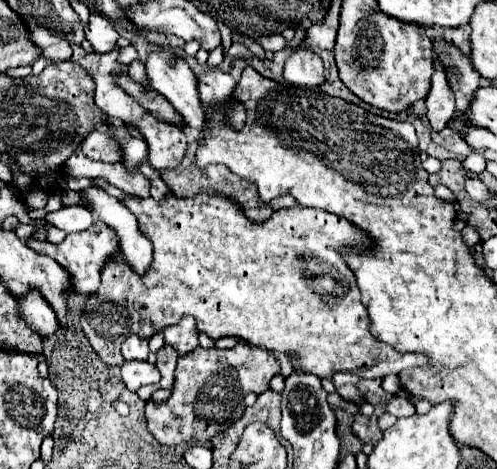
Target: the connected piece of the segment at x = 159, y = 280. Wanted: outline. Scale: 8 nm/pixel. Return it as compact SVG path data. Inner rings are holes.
M211 189L200 192L194 198L176 198L174 194L166 194L164 200L156 202L154 198L136 198L136 196L128 196L124 200L124 206L134 212L134 216L138 218L138 230L148 236L148 240L154 246L154 260L150 264L150 268L144 274L134 274L134 270L124 262L122 254L116 254L116 258L112 258L112 262L108 262L108 266L104 266L104 274L102 274L102 282L100 282L100 290L96 290L96 294L90 294L86 306L82 308L82 318L80 318L80 326L86 338L90 338L88 342L92 344L94 352L98 354L98 358L102 358L102 362L106 362L108 366L120 366L120 346L124 342L124 338L128 338L128 334L140 334L140 338L152 338L154 334L162 332L162 328L166 326L174 326L180 322L182 316L194 316L196 320L196 330L208 334L210 338L222 338L222 336L234 336L240 338L242 342L256 346L256 348L264 348L270 352L284 352L284 354L296 354L298 358L298 370L306 372L306 374L316 374L318 378L330 378L334 372L350 372L356 374L360 378L384 378L388 374L398 374L400 370L412 368L412 366L424 366L424 362L428 362L422 354L398 354L396 350L392 350L390 346L384 346L384 342L378 342L372 338L370 334L370 326L368 326L368 314L366 308L360 302L360 290L356 286L356 278L352 274L352 270L346 266L344 256L338 252L342 246L350 246L350 248L366 248L368 246L368 236L358 230L356 226L352 226L348 220L324 212L324 210L316 210L316 208L302 208L302 206L294 206L288 210L280 210L276 212L268 222L264 224L254 224L250 222L244 212L240 210L240 205L226 198L222 194L216 194ZM304 268L314 268L312 272L304 274ZM332 268L336 268L340 274L334 274ZM314 278L320 282L320 278L330 278L330 280L322 280L320 286L316 282L316 288L312 286Z

